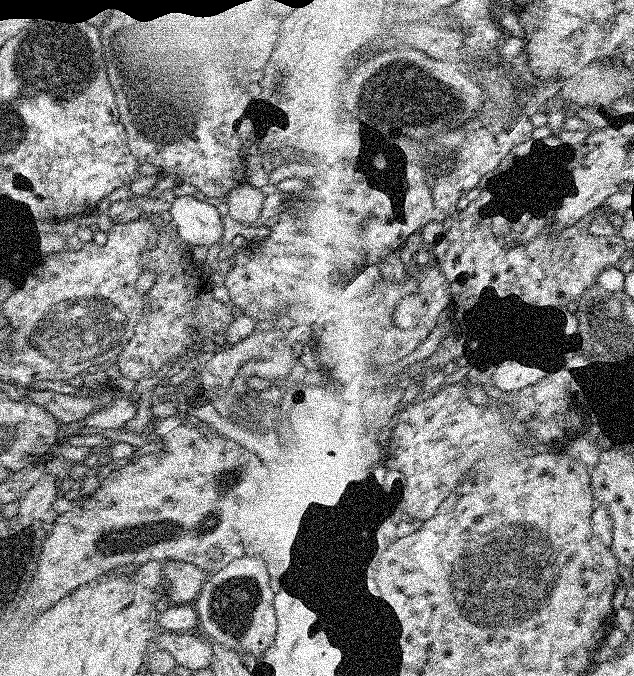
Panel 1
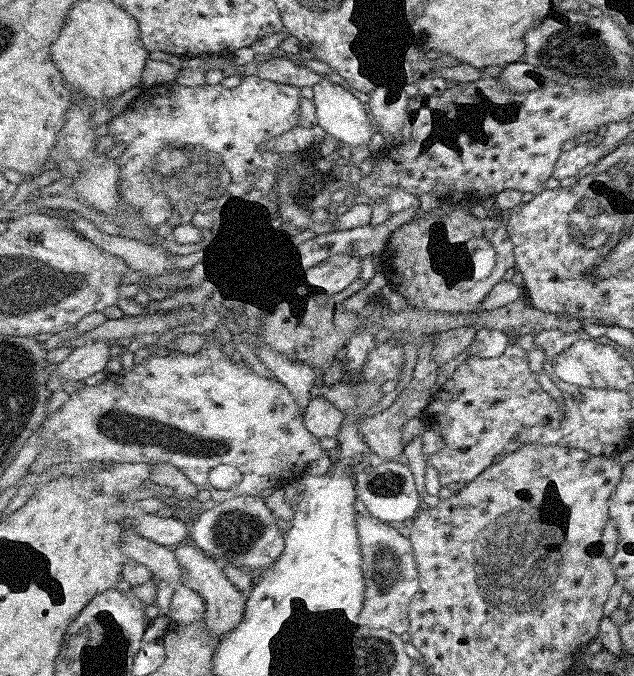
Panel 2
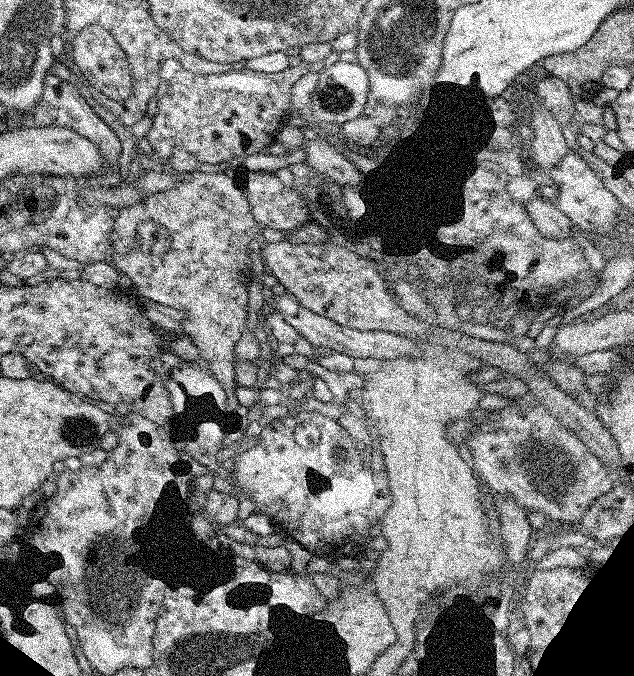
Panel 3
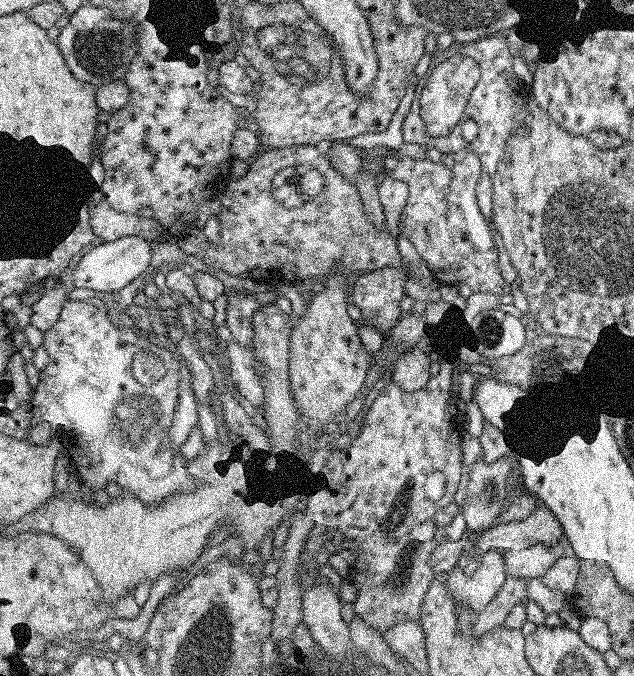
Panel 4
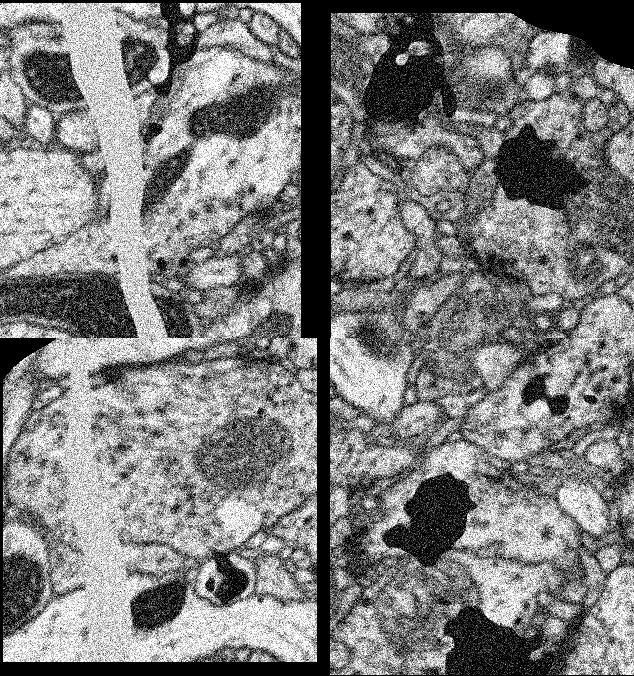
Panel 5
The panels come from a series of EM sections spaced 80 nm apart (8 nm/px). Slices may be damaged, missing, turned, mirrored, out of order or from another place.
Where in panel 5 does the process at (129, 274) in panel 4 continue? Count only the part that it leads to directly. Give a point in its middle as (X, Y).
(581, 501)

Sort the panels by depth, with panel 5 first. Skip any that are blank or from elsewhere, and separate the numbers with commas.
5, 1, 2, 4, 3

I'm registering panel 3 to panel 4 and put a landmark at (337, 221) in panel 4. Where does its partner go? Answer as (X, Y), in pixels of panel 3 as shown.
(195, 215)

